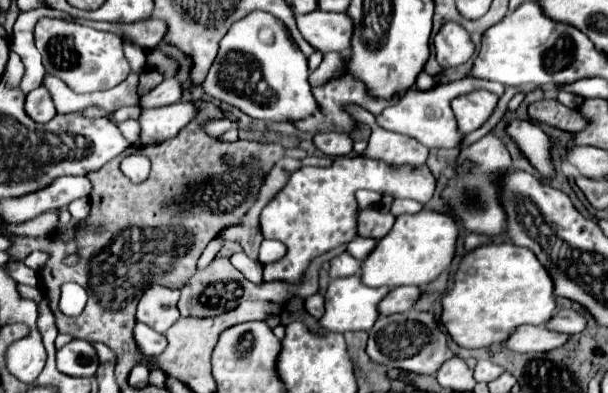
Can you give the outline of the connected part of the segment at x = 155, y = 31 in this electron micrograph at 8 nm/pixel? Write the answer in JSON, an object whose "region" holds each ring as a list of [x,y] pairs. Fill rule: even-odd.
{"region":[[[147,19],[147,21],[137,21],[131,25],[119,25],[119,23],[95,23],[95,21],[87,21],[85,25],[91,25],[95,29],[101,31],[115,31],[115,35],[123,37],[127,35],[129,39],[133,39],[139,47],[143,49],[151,49],[155,45],[161,43],[161,39],[167,33],[167,23],[163,19]]]}

